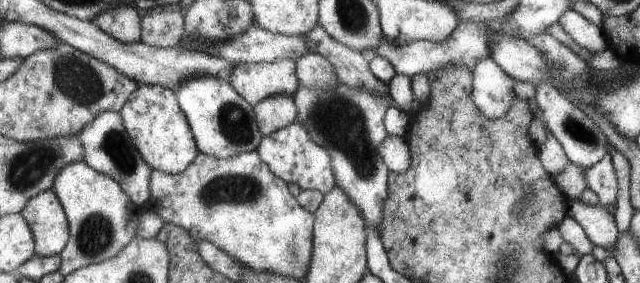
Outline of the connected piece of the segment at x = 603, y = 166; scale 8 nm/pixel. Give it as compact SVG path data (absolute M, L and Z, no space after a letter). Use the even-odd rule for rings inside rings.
M608 153L601 161L585 168L584 174L587 187L598 194L599 204L603 207L607 207L609 204L615 206L620 184L611 155Z

